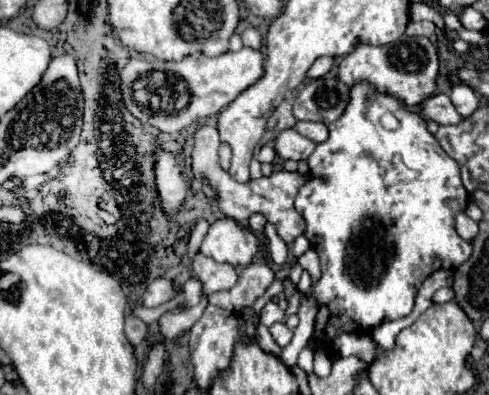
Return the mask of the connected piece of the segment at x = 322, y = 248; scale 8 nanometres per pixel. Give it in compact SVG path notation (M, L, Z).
M365 80L351 86L349 98L349 108L329 124L329 138L317 144L309 156L313 180L295 198L295 210L307 224L303 234L321 260L321 278L311 284L317 316L307 346L313 352L325 350L325 344L331 346L343 332L371 332L383 322L411 314L423 276L433 270L457 270L473 252L471 242L465 242L455 230L455 216L465 210L469 194L461 184L457 162L429 134L427 122L401 100L377 92Z

